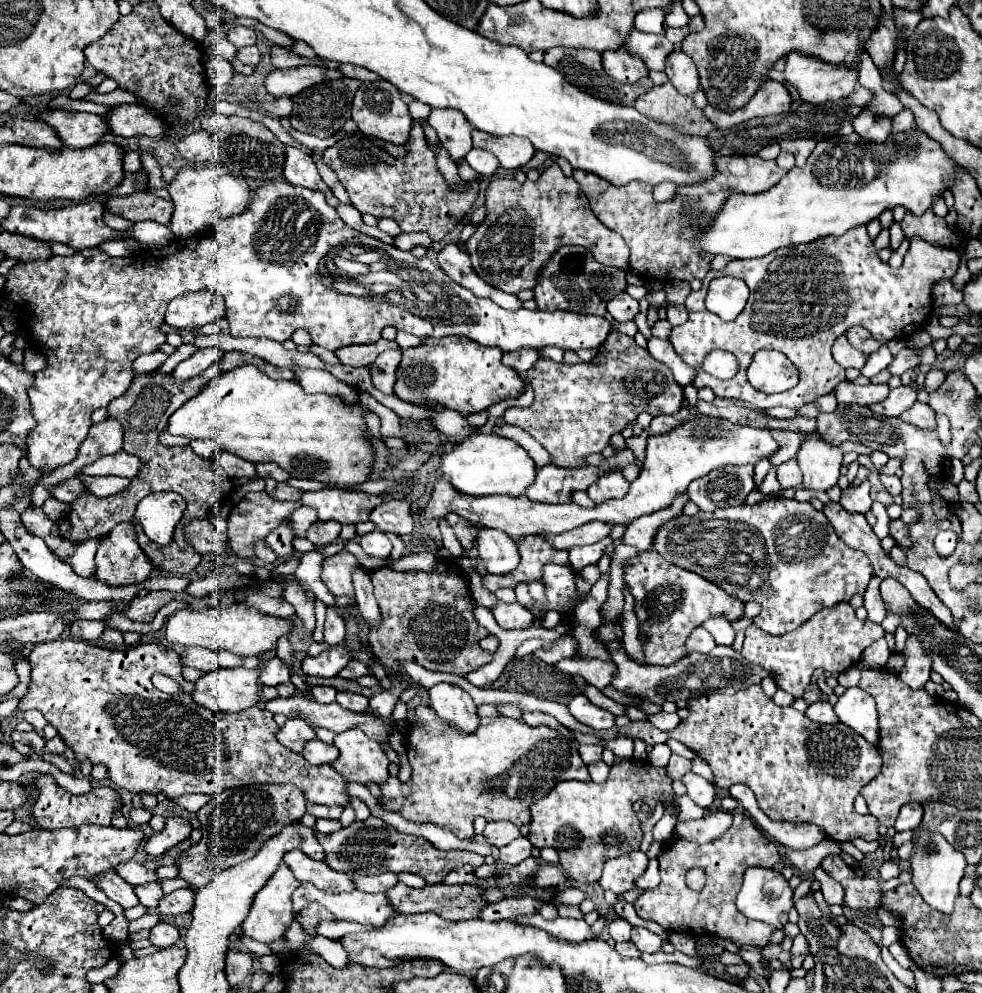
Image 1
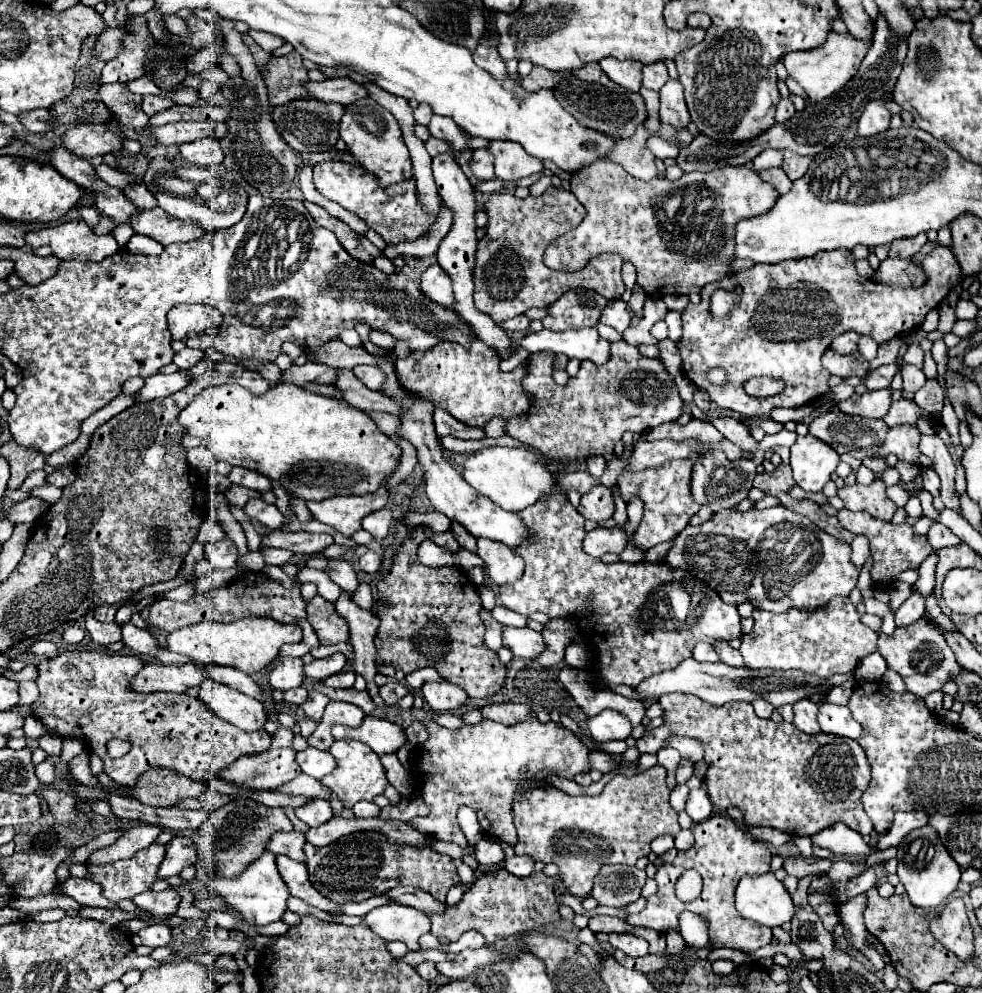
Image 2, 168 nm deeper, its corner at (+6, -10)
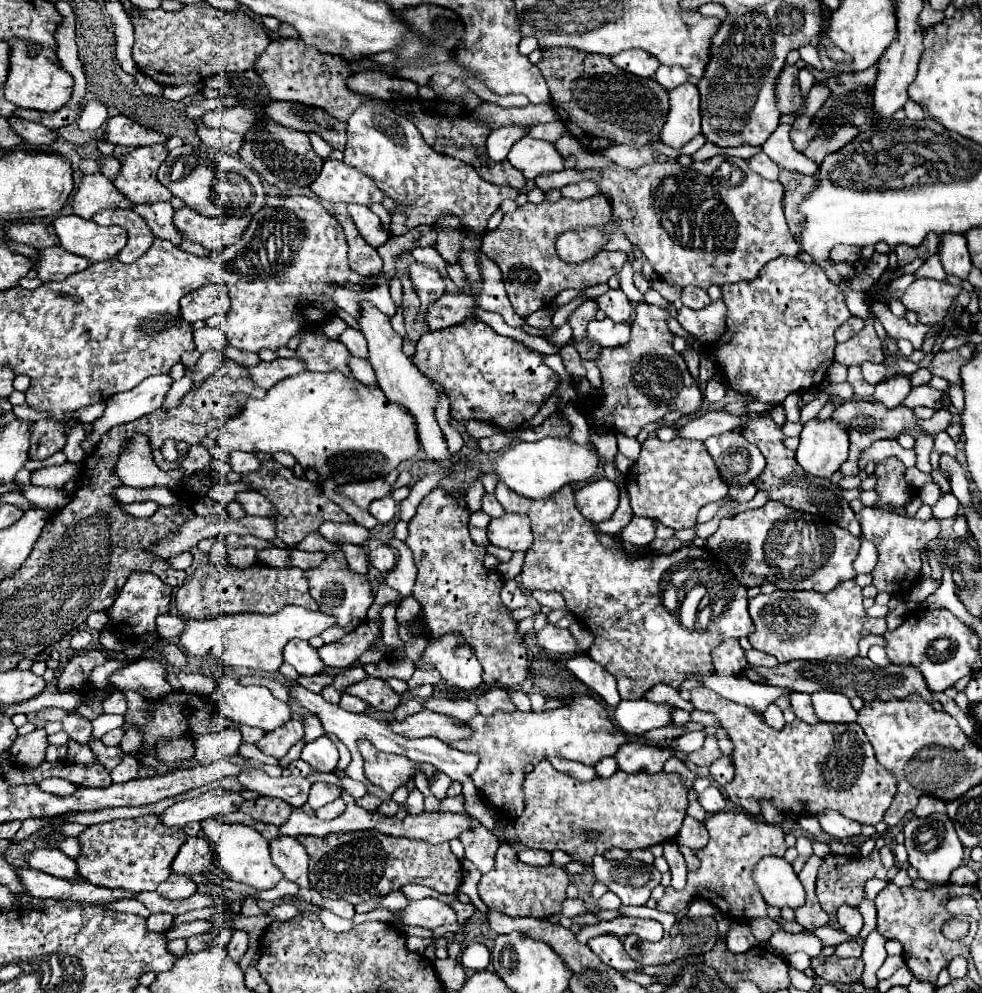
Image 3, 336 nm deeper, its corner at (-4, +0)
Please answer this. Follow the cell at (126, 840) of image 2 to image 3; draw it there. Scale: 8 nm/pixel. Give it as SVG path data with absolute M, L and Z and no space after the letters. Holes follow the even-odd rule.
M219 787L219 789L199 795L195 799L177 801L161 815L161 821L167 827L171 827L171 825L185 827L191 821L203 821L209 817L223 817L227 813L233 813L241 807L243 801L245 799L241 797L241 793Z

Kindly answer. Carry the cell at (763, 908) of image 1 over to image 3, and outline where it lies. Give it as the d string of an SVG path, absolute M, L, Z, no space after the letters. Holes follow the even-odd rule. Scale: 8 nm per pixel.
M763 857L757 865L755 883L759 885L759 891L765 899L765 903L773 907L791 907L797 909L805 903L805 891L803 885L793 871L791 863L783 857Z

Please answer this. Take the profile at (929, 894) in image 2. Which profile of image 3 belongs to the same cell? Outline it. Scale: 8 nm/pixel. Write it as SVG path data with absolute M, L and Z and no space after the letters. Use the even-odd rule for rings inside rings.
M935 813L929 819L913 817L903 827L903 833L905 833L905 847L909 853L909 863L919 871L921 879L945 885L949 881L951 871L963 863L963 845L945 813Z

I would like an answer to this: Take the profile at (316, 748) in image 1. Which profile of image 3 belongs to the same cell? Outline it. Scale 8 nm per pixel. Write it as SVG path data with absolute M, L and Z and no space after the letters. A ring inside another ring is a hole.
M323 735L317 741L303 747L301 759L305 763L309 763L311 769L315 769L315 771L333 773L337 767L337 761L339 761L339 751L337 751L335 743L327 735Z

